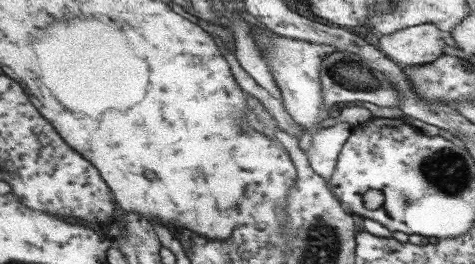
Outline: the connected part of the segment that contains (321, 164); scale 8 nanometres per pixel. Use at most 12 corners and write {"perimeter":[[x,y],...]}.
{"perimeter":[[347,122],[312,133],[306,156],[318,176],[332,177],[337,155],[351,134]]}

